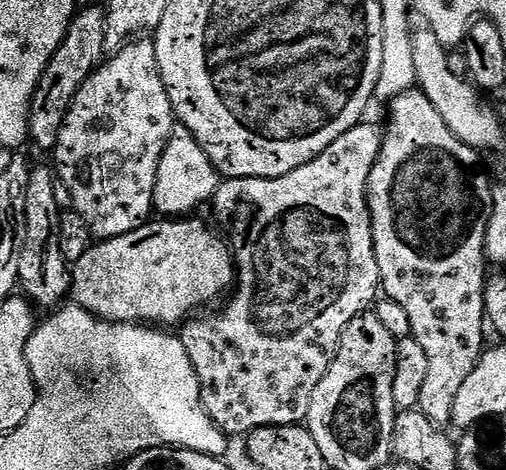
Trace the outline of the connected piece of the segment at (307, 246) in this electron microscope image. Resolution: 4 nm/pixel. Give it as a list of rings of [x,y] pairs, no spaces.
[[[364,120],[360,125],[342,132],[342,136],[338,136],[338,140],[334,140],[334,144],[330,144],[330,148],[323,150],[314,160],[302,164],[302,168],[294,168],[294,172],[286,172],[286,176],[281,178],[229,178],[221,181],[220,187],[216,189],[211,205],[216,206],[217,220],[224,222],[225,228],[232,233],[230,242],[234,247],[234,266],[238,271],[238,277],[234,282],[234,293],[227,299],[229,300],[228,307],[221,314],[212,314],[209,318],[202,319],[201,322],[185,321],[178,337],[186,348],[186,356],[190,356],[190,364],[194,364],[202,404],[210,420],[223,434],[246,436],[254,428],[301,425],[310,412],[310,400],[314,400],[314,388],[322,384],[322,376],[326,376],[338,352],[342,332],[350,324],[350,320],[365,313],[381,293],[378,260],[372,239],[372,213],[368,207],[368,181],[370,174],[374,172],[374,164],[378,160],[383,143],[384,136],[381,127],[371,126],[368,120]]]

